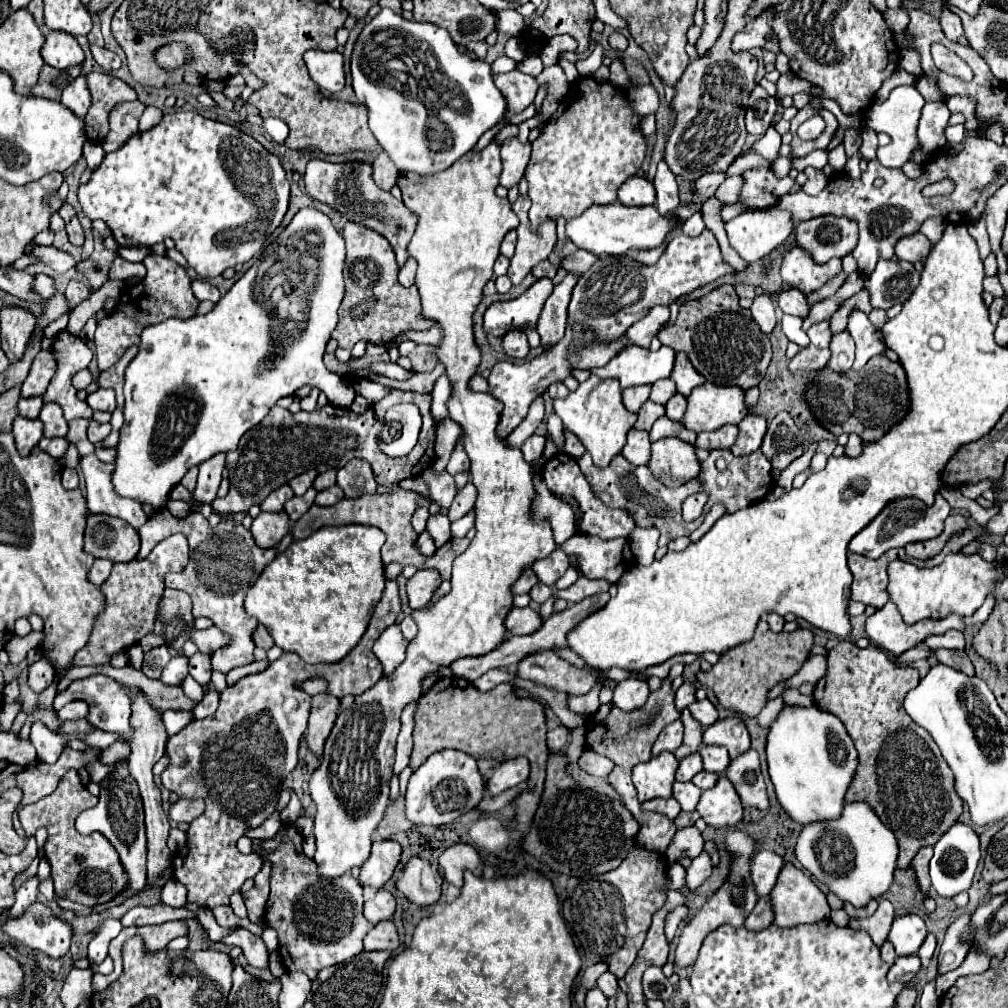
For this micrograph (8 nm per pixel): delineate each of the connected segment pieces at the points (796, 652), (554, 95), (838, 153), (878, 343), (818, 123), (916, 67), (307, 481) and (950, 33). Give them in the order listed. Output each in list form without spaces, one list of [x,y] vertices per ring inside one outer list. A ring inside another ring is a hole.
[[[760,619],[756,633],[750,641],[736,645],[720,655],[720,661],[710,671],[698,671],[698,681],[712,689],[718,703],[738,715],[756,717],[766,705],[766,693],[780,681],[790,679],[810,655],[814,635],[810,629],[796,629],[794,633],[770,631],[766,619]]]
[[[559,65],[544,68],[536,77],[536,81],[540,87],[546,85],[546,97],[542,103],[542,117],[548,121],[556,113],[560,101],[566,97],[566,93],[570,90],[570,84]],[[546,73],[548,73],[548,77],[546,77]],[[552,75],[556,75],[556,77],[552,77]]]
[[[838,145],[834,147],[830,153],[828,153],[828,165],[836,171],[842,171],[844,165],[846,165],[846,153],[844,153],[844,145]]]
[[[854,311],[850,315],[848,321],[848,331],[856,343],[856,361],[854,361],[854,369],[862,369],[870,357],[880,355],[886,351],[884,345],[884,337],[882,331],[876,329],[870,321],[866,313]]]
[[[814,115],[798,127],[798,137],[800,139],[810,139],[810,137],[816,139],[822,135],[822,131],[824,131],[824,119],[820,119],[820,115]]]
[[[901,49],[899,51],[898,67],[912,75],[920,76],[923,74],[920,65],[920,57],[916,55],[916,51],[913,49]]]
[[[306,471],[306,473],[302,473],[302,475],[298,475],[296,479],[292,479],[288,485],[292,487],[292,491],[294,491],[294,495],[304,495],[310,487],[312,487],[312,481],[314,481],[314,477],[318,475],[318,471]]]
[[[942,7],[942,13],[940,13],[940,15],[942,15],[942,17],[940,17],[940,27],[942,27],[944,35],[946,35],[948,39],[952,39],[952,41],[958,41],[958,37],[964,35],[960,17],[954,15],[948,7]]]

